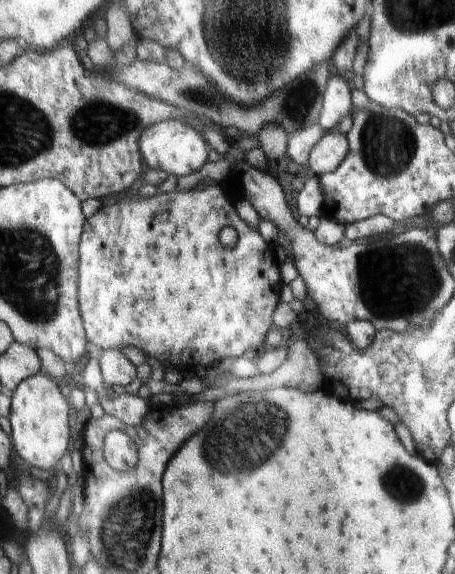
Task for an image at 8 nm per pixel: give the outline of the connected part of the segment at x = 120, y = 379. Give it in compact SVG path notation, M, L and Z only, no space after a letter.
M120 349L99 350L99 367L107 390L113 386L126 387L137 376L137 368Z

